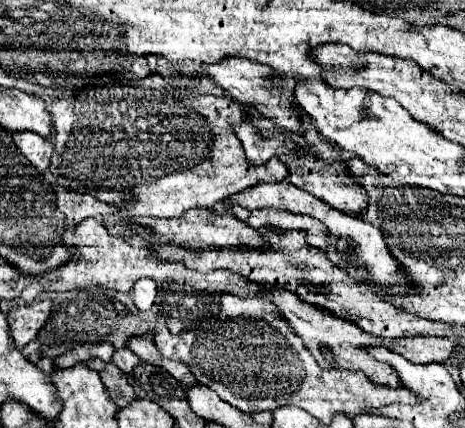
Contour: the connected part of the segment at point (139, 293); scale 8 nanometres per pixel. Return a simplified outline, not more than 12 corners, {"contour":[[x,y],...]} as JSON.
{"contour":[[139,279],[133,287],[133,303],[139,311],[153,307],[157,285]]}

